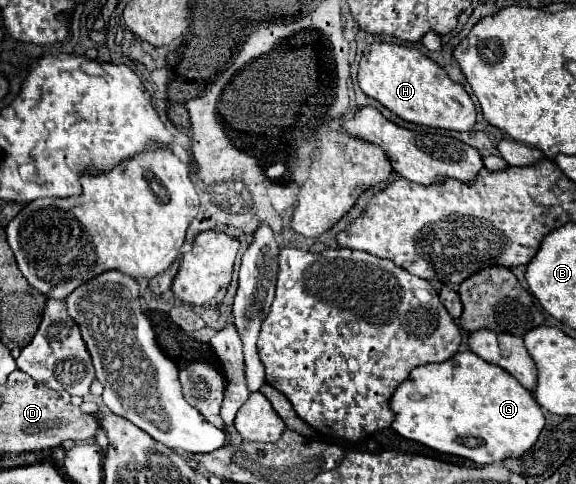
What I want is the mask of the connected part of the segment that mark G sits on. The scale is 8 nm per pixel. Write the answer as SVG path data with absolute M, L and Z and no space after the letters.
M459 351L443 363L419 365L409 373L409 377L395 389L393 397L389 399L389 407L395 413L391 427L405 439L427 445L439 453L457 455L479 465L487 465L507 457L519 457L537 441L545 425L545 417L541 407L531 397L531 391L519 385L519 381L509 377L509 373L505 373L501 367L483 361L473 351Z

